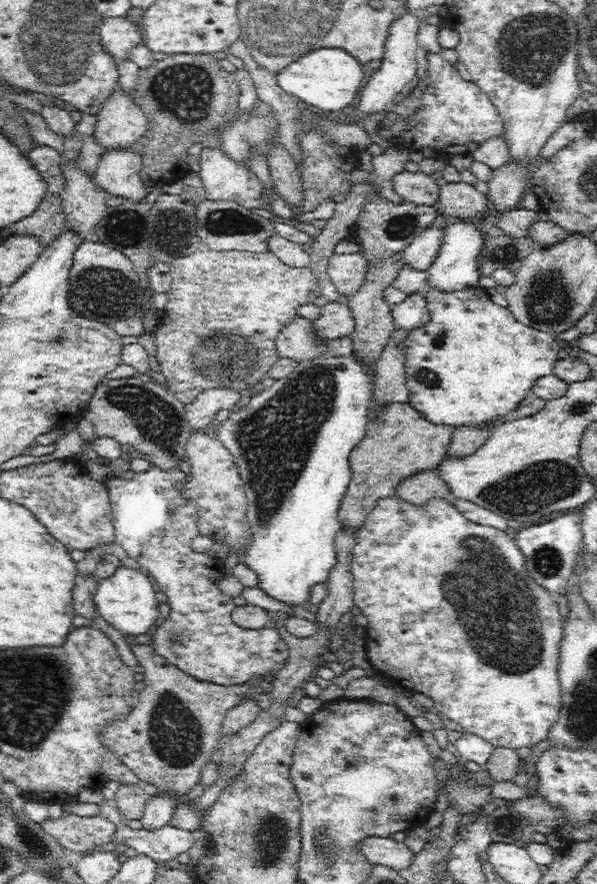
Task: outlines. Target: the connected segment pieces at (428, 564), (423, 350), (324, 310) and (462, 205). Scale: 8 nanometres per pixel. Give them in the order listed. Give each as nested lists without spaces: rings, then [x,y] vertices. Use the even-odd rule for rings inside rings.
[[[396,495],[378,500],[373,509],[373,512],[366,516],[362,528],[357,530],[356,544],[350,554],[350,574],[353,579],[354,604],[361,609],[368,620],[367,635],[364,637],[367,642],[365,652],[374,672],[401,689],[426,694],[428,698],[432,698],[433,704],[443,718],[460,724],[465,733],[480,736],[495,747],[511,749],[532,747],[546,739],[552,724],[556,723],[562,710],[562,703],[560,703],[562,694],[558,682],[558,660],[560,660],[558,648],[564,636],[562,633],[564,610],[563,604],[557,597],[548,593],[530,576],[525,565],[525,556],[516,541],[492,526],[467,520],[450,500],[442,498],[432,498],[424,506],[418,506]],[[510,622],[516,622],[516,626],[510,632],[506,632],[506,628],[510,628]]]
[[[404,256],[398,257],[402,261],[402,270],[394,278],[392,286],[407,295],[418,293],[424,295],[430,320],[410,330],[403,340],[405,346],[405,364],[408,402],[426,419],[434,424],[452,425],[456,428],[482,423],[494,423],[507,420],[509,412],[516,412],[520,402],[526,398],[528,391],[534,386],[537,378],[552,374],[554,362],[558,360],[558,350],[563,344],[558,342],[552,332],[542,332],[530,328],[516,320],[508,310],[494,303],[489,297],[489,291],[480,286],[470,286],[464,290],[443,292],[427,283],[427,270],[416,270],[405,262]]]
[[[345,300],[329,302],[321,307],[320,316],[312,320],[318,338],[326,342],[340,340],[354,330],[354,317]]]
[[[462,180],[441,186],[438,201],[442,214],[456,216],[466,222],[489,207],[487,195],[480,193],[473,184]]]

